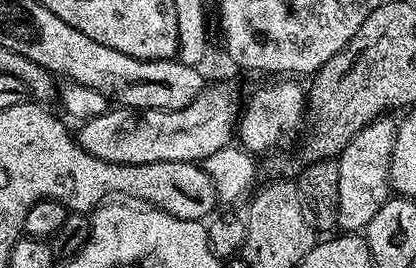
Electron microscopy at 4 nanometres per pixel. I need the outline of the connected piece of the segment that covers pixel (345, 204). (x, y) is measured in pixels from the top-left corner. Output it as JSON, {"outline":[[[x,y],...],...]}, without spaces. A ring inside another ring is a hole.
{"outline":[[[378,118],[371,121],[336,157],[339,166],[339,214],[337,228],[349,234],[357,234],[364,230],[379,214],[379,210],[391,198],[389,183],[389,163],[397,137],[397,124],[394,121]]]}

